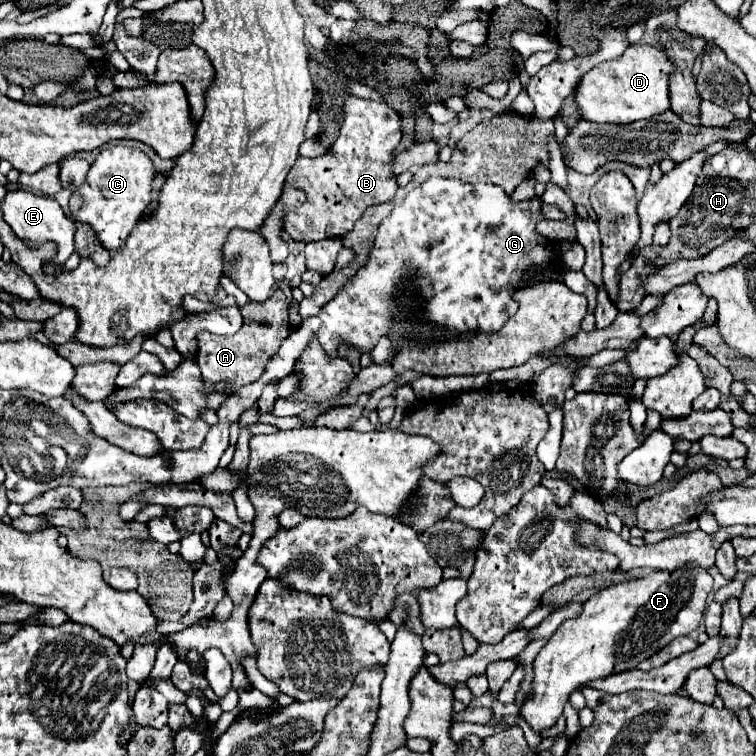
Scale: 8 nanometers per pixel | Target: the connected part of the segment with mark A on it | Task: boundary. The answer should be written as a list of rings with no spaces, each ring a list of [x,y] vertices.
[[[276,290],[266,302],[244,306],[244,324],[234,336],[212,336],[202,332],[198,336],[198,366],[206,386],[218,390],[234,390],[250,384],[262,376],[268,360],[278,352],[280,344],[288,338],[288,300],[282,290]]]

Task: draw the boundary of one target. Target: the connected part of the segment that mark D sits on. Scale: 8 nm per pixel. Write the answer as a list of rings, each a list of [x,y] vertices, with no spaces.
[[[634,44],[618,60],[610,64],[598,64],[578,84],[576,106],[584,120],[590,122],[610,122],[610,124],[630,124],[642,118],[656,116],[670,108],[668,82],[674,72],[674,62],[656,46]]]

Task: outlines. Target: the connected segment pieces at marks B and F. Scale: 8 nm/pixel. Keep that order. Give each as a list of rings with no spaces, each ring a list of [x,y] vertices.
[[[350,96],[344,106],[344,124],[334,146],[314,160],[300,156],[286,178],[286,184],[302,188],[306,202],[284,214],[284,232],[292,240],[304,244],[326,238],[342,238],[354,228],[354,222],[368,206],[392,200],[398,188],[392,164],[394,150],[400,140],[400,116],[390,110],[386,102]]]
[[[690,566],[674,572],[654,570],[644,578],[608,586],[586,600],[582,614],[562,622],[534,660],[532,694],[526,696],[522,706],[522,716],[532,730],[540,734],[554,726],[570,694],[582,684],[632,670],[670,640],[696,632],[710,590],[712,576],[700,566]]]

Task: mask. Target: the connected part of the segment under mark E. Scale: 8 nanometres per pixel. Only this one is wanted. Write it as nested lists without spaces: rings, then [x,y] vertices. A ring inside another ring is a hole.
[[[8,190],[4,204],[4,220],[10,224],[10,228],[14,230],[14,234],[20,240],[26,240],[32,248],[42,246],[44,242],[54,242],[58,246],[58,252],[54,258],[44,260],[42,264],[64,264],[70,254],[74,252],[74,232],[76,232],[76,224],[74,220],[70,220],[68,216],[64,216],[60,204],[54,198],[46,198],[40,194],[34,194],[30,190]]]

